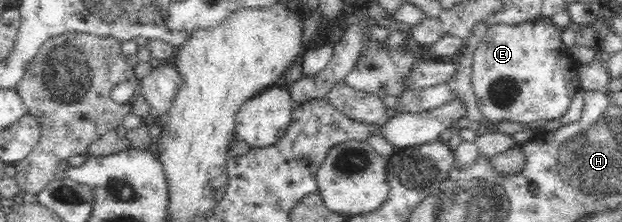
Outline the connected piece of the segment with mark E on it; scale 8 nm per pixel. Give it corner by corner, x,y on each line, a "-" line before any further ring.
548,19
530,20
516,25
503,23
489,25
485,36
473,52
472,87
478,110
488,122
496,125
502,121
525,126
528,123
547,122
564,115
580,88
579,63
572,59
561,42
561,29

